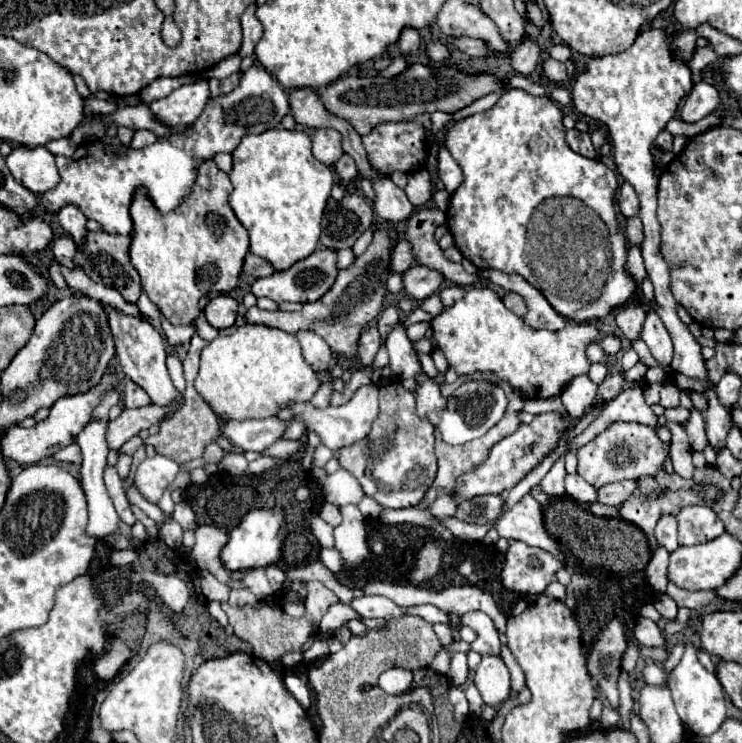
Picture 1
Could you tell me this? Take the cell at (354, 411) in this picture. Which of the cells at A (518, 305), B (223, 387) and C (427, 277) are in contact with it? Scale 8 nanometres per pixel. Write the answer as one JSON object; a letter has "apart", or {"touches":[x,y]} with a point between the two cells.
{"A":"apart","B":{"touches":[291,402]},"C":"apart"}

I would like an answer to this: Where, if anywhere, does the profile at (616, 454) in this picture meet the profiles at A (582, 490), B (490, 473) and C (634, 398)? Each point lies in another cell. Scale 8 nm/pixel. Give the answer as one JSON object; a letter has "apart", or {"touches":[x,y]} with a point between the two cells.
{"A":{"touches":[585,480]},"B":"apart","C":{"touches":[629,422]}}

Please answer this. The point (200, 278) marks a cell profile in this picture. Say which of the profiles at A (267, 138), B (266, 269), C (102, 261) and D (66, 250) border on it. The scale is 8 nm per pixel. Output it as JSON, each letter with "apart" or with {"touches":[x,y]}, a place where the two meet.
{"A":{"touches":[235,213]},"B":{"touches":[243,262]},"C":{"touches":[133,264]},"D":"apart"}

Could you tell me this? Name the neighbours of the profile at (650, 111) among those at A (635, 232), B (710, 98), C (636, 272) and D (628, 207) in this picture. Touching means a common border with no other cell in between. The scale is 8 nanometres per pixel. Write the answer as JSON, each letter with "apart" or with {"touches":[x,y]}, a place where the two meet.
{"A":{"touches":[643,230]},"B":{"touches":[684,99]},"C":{"touches":[643,262]},"D":{"touches":[635,194]}}

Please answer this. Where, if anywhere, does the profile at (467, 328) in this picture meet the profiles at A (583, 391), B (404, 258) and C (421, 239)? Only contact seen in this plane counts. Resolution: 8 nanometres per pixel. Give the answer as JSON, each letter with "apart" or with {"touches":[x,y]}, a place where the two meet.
{"A":{"touches":[570,382]},"B":"apart","C":{"touches":[471,284]}}

